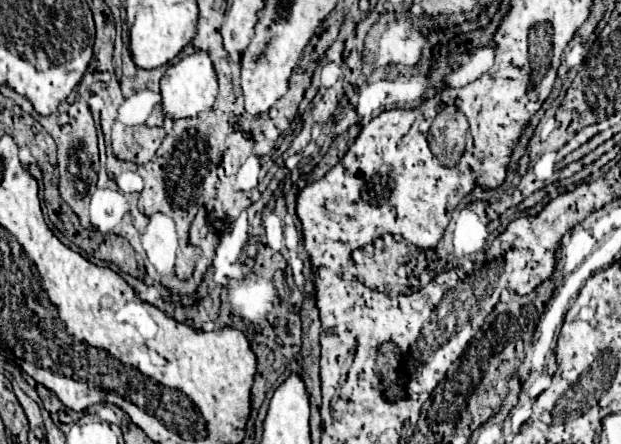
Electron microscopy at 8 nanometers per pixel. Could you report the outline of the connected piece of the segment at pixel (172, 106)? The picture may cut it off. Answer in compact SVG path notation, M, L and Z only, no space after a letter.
M196 50L194 54L172 64L160 80L160 94L162 94L164 116L172 120L198 116L200 112L210 110L218 94L218 82L216 82L216 72L212 68L212 60L208 58L208 54L202 50Z

